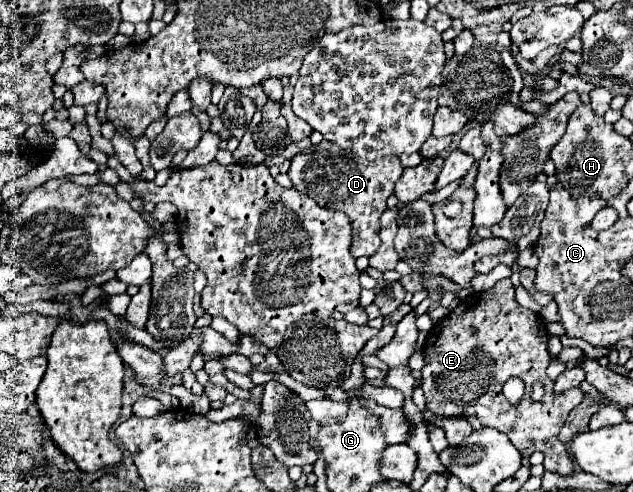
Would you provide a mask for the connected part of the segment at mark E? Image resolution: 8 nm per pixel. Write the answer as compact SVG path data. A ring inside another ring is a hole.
M508 279L496 283L490 291L466 297L440 321L440 325L436 325L436 329L432 329L422 353L422 389L430 411L442 417L478 417L482 425L506 433L524 457L542 451L546 471L558 475L574 471L574 461L570 459L566 445L558 441L558 433L566 423L568 413L582 403L584 393L578 387L554 395L554 381L546 377L546 367L550 365L548 329L540 315L518 305L514 287ZM510 377L520 377L526 385L524 397L518 403L508 403L502 393L502 385ZM534 381L542 381L546 389L540 401L530 397Z

